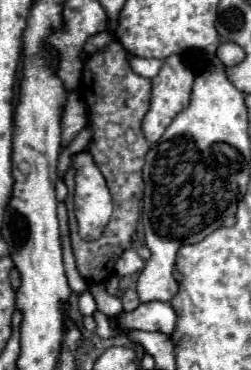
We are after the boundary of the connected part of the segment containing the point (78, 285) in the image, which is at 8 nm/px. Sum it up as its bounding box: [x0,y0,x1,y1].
[57,203,89,295]

